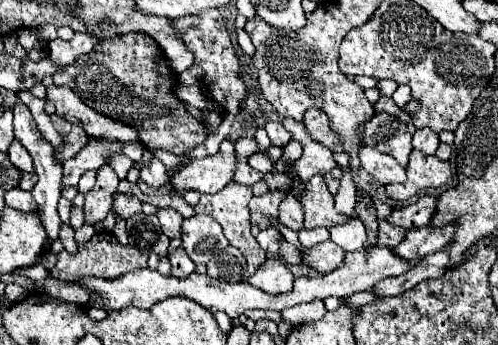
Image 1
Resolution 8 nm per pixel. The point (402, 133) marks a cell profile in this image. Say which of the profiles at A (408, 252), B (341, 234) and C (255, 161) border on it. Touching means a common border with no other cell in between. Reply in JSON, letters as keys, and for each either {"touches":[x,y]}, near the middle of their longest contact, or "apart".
{"A":"apart","B":"apart","C":"apart"}

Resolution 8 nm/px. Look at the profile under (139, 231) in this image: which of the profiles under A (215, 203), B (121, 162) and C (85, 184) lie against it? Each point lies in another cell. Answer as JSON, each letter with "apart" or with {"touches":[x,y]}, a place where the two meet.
{"A":"apart","B":"apart","C":"apart"}

